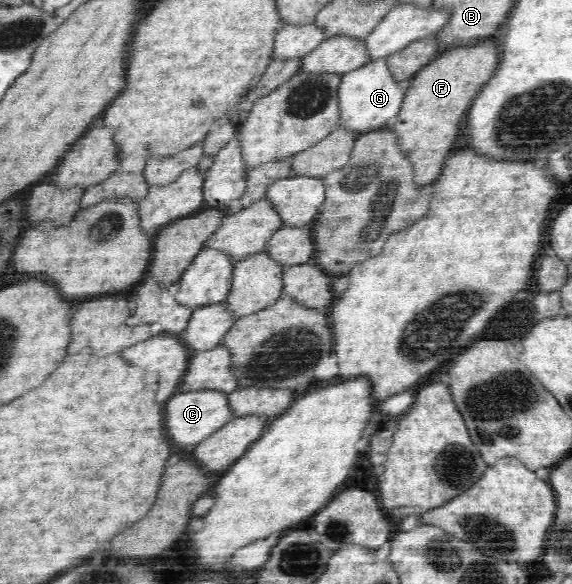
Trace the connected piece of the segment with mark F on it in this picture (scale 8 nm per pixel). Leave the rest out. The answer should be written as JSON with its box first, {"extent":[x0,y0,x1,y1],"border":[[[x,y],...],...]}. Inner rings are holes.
{"extent":[391,37,501,187],"border":[[[485,37],[481,44],[465,48],[449,48],[429,66],[416,72],[403,98],[399,114],[391,121],[398,134],[399,145],[406,151],[414,166],[414,181],[417,187],[431,185],[441,174],[443,162],[449,157],[455,140],[459,138],[462,125],[477,94],[483,90],[501,60],[501,50],[491,38]]]}

